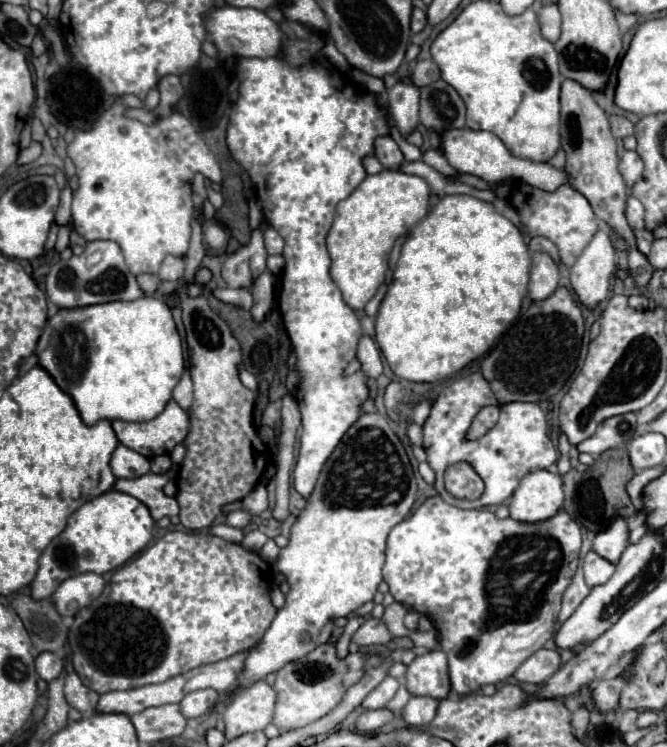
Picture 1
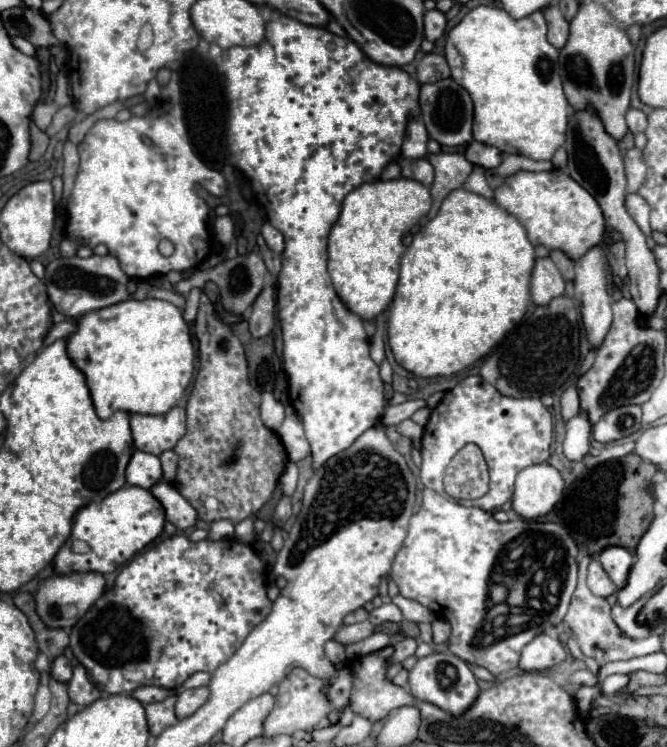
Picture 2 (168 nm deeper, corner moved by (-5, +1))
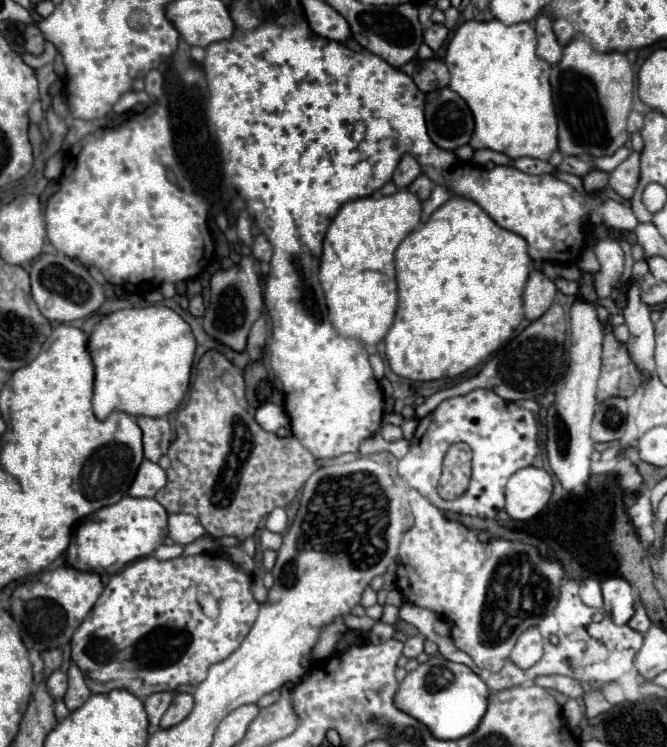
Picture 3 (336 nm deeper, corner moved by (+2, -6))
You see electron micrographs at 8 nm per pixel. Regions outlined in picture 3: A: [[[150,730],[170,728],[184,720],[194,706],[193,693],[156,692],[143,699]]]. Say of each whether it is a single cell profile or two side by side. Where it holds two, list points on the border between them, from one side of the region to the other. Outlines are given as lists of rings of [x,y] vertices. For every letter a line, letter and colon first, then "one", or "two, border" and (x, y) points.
A: two, border (174, 692), (169, 705), (159, 719), (159, 726)

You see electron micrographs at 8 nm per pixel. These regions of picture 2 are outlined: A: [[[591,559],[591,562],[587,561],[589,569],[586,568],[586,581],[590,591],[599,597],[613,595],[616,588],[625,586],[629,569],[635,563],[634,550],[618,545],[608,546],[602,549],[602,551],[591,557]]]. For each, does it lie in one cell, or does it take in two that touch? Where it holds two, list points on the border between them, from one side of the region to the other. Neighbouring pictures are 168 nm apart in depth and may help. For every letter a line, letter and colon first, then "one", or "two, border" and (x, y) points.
A: two, border (594, 555), (604, 571), (616, 587)

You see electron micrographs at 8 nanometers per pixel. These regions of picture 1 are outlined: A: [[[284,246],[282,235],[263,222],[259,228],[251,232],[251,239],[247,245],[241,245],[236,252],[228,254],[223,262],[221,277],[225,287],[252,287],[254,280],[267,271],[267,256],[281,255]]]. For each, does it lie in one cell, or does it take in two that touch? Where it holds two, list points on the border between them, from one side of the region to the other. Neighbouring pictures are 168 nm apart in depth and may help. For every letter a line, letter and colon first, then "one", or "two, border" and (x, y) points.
A: two, border (268, 227), (262, 231), (264, 247), (268, 255)

